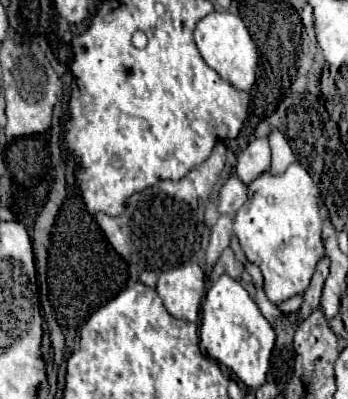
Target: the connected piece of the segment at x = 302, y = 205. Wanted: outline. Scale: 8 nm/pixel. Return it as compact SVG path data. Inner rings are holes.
M292 163L280 175L264 171L248 185L248 201L236 213L234 233L248 261L260 267L270 301L280 303L306 291L316 263L324 257L320 235L324 219L326 211L318 203L318 189L300 163Z

